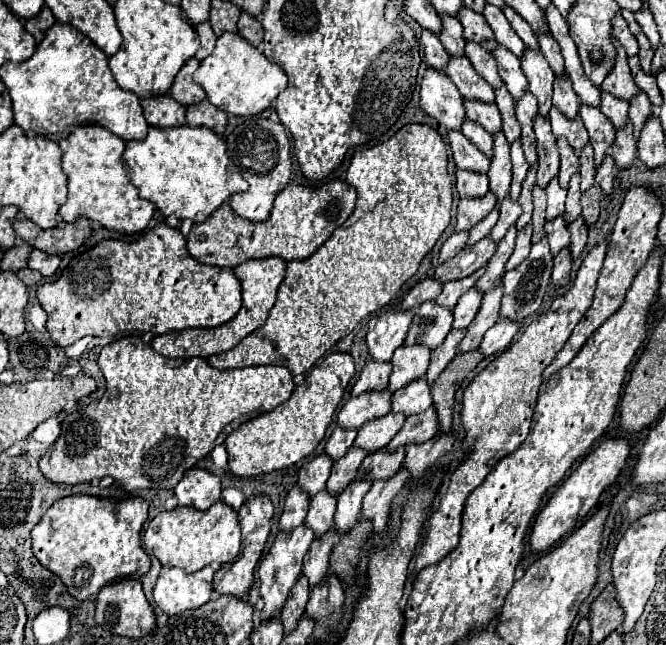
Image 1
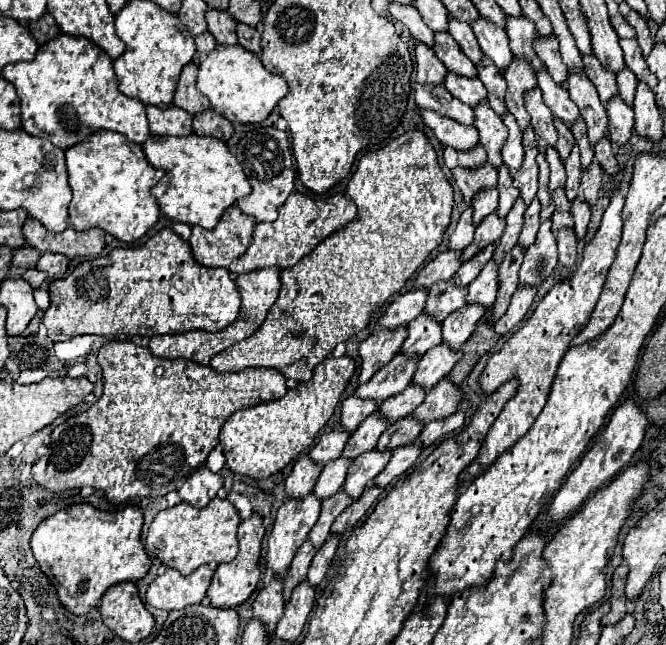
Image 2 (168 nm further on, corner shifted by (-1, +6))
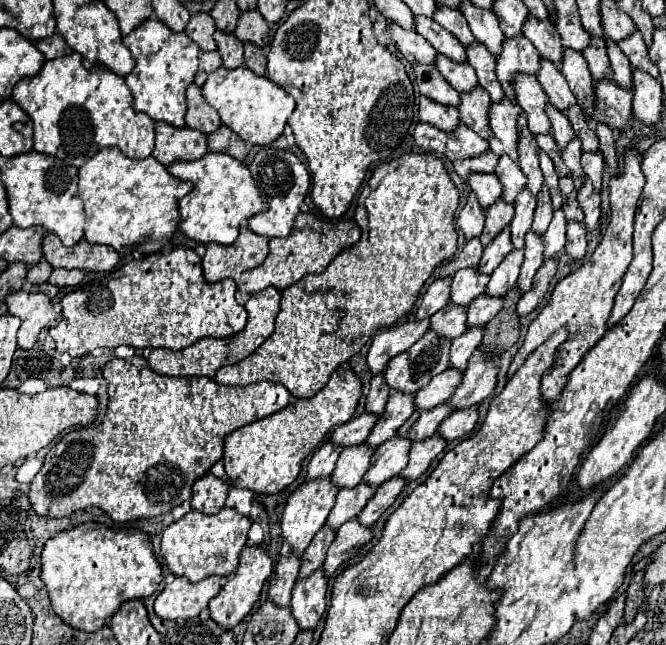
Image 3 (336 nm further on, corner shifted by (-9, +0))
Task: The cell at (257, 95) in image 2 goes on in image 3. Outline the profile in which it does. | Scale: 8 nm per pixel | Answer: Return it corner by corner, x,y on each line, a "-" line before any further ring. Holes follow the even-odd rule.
219,67
219,71
211,73
205,81
203,97
219,113
223,125
227,125
233,133
237,133
245,143
251,145
271,145
273,141
277,141
295,109
295,99
289,93
285,93
267,77
255,75
247,67

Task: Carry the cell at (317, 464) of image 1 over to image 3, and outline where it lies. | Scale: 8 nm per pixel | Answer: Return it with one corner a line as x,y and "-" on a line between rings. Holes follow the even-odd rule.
363,413
355,419
351,419
349,423
343,423
339,427
333,429
331,433
331,441
339,443
341,447
349,447
349,445
361,445
363,439
367,439
367,435
371,433
371,429
375,427
379,415
373,413

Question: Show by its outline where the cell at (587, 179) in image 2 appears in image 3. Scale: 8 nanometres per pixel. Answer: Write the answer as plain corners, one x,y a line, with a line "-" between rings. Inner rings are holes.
583,151
581,165
585,175
591,179
595,191
601,191
601,175
603,175
603,155
599,151

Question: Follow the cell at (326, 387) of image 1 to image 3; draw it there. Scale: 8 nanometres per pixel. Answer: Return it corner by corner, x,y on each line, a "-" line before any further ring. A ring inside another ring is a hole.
339,367
315,397
295,399
285,409
235,429
225,437
223,447
223,465
229,483
265,495
283,491
297,479
303,459
309,457
337,425
343,425
353,417
359,399
361,381
351,369

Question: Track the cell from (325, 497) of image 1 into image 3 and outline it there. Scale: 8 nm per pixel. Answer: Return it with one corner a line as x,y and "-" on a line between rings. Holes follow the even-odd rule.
361,443
359,447
345,447
339,455
337,467
331,475
331,479
339,487
355,487
361,483
363,475
367,473
367,467
371,467
371,455
375,449
371,449
367,443

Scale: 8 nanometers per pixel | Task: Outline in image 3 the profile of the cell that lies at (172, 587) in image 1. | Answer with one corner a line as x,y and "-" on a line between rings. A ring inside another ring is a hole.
211,575
199,583
191,583
187,577
175,577
173,583
155,599
155,615
159,619
191,619
207,609
209,601
221,591
219,577

